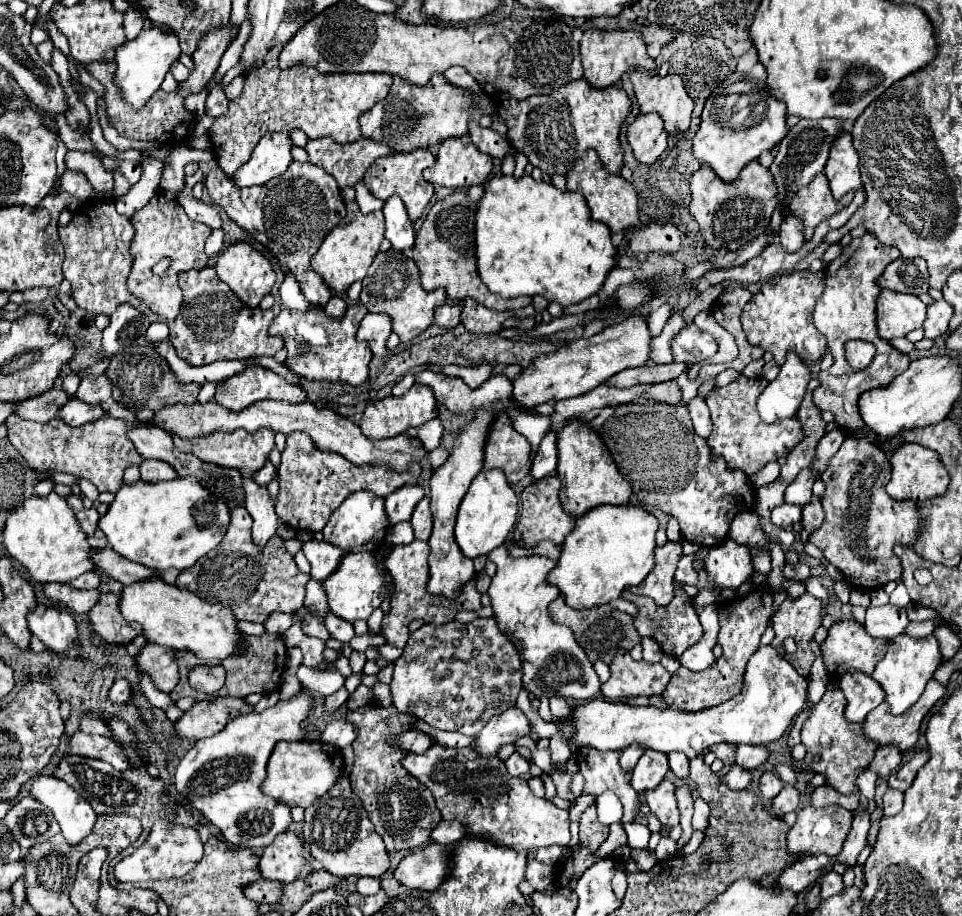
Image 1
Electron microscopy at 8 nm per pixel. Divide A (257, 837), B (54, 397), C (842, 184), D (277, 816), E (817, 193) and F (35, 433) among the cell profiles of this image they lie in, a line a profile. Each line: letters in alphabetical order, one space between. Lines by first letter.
A D
B
C
E
F

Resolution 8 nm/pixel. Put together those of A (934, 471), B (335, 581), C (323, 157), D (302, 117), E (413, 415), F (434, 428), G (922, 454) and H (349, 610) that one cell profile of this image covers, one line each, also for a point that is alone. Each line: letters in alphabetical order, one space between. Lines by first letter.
A G
B H
C
D
E
F

